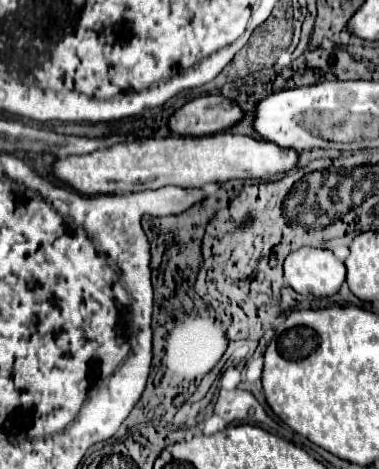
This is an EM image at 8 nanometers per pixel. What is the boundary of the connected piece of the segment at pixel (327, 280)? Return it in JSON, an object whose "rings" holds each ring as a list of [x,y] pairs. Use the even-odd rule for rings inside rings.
{"rings":[[[304,246],[284,262],[284,280],[298,294],[332,296],[340,290],[344,276],[344,264],[324,248]]]}

